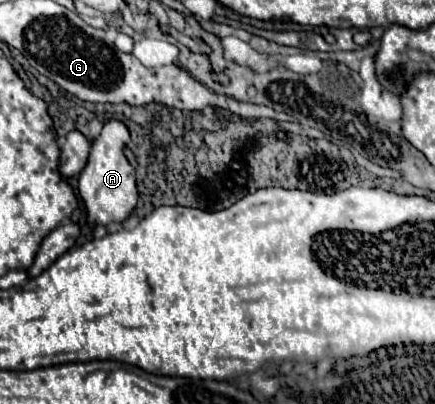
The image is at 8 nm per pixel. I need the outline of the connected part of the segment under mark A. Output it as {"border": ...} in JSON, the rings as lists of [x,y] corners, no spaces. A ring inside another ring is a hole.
{"border":[[[121,121],[105,123],[99,139],[91,147],[87,167],[79,175],[79,195],[87,209],[89,227],[97,225],[107,227],[111,223],[123,223],[137,207],[139,191],[137,191],[135,169],[129,165],[127,157],[123,155],[123,145],[127,143],[127,137],[129,137],[127,127]]]}

